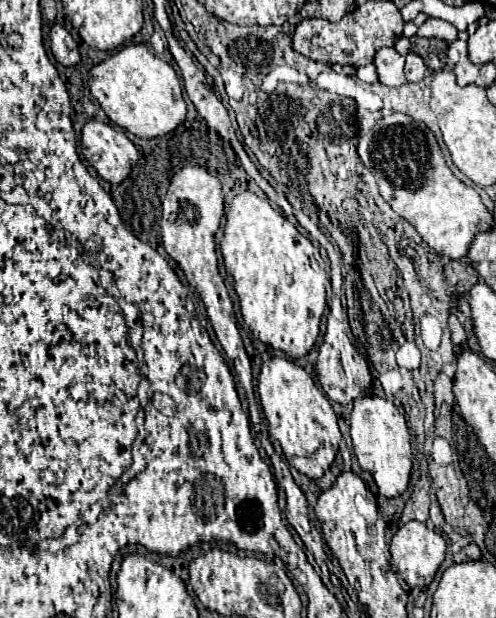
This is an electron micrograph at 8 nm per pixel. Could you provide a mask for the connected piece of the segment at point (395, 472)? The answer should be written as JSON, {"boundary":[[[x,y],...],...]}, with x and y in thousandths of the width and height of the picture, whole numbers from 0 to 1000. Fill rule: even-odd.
{"boundary":[[[720,642],[708,665],[708,710],[712,730],[728,759],[744,762],[776,804],[808,801],[825,785],[829,765],[829,707],[817,672],[772,642]]]}

